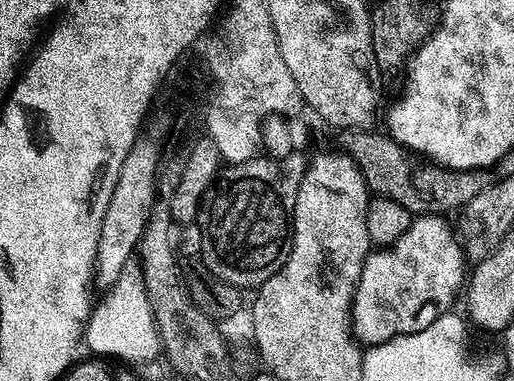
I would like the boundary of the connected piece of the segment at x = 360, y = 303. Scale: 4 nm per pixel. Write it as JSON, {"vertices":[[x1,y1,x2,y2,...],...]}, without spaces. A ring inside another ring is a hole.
{"vertices":[[418,215,411,220,408,231,391,247,382,247,371,252,364,263,364,271,360,277,358,290,354,296,352,310,352,328,355,337,363,346,379,345,393,337,412,335,416,331,424,331,424,327,432,327,440,315,451,312,454,300,459,300,460,290,467,276,467,258,458,243,455,230,445,216]]}

